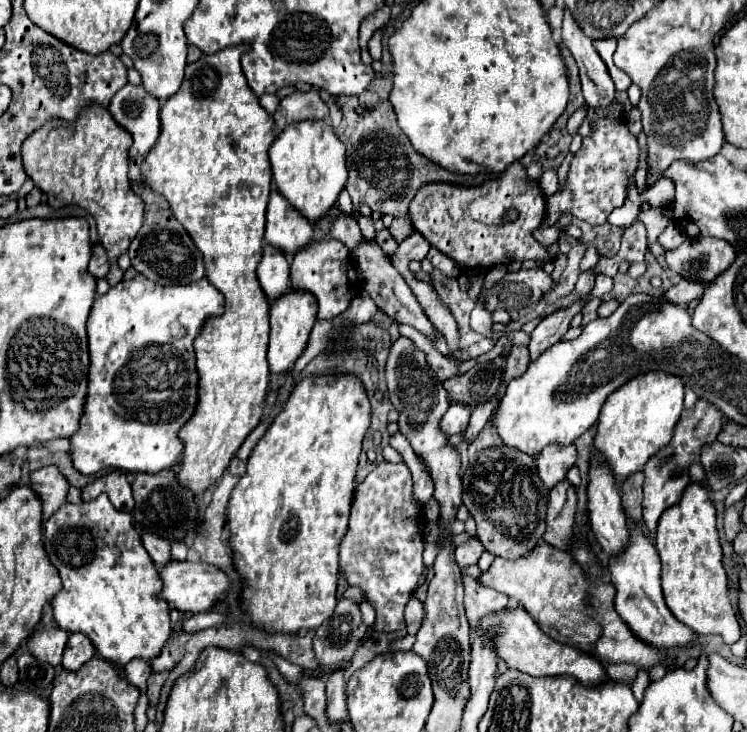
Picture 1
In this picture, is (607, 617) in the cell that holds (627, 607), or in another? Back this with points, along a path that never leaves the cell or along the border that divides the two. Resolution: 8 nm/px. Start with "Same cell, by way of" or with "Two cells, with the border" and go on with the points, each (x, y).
Two cells, with the border (606, 578), (614, 586), (615, 610), (627, 623), (627, 626), (630, 626), (631, 632), (639, 640), (645, 642), (645, 644), (650, 644), (666, 653)

